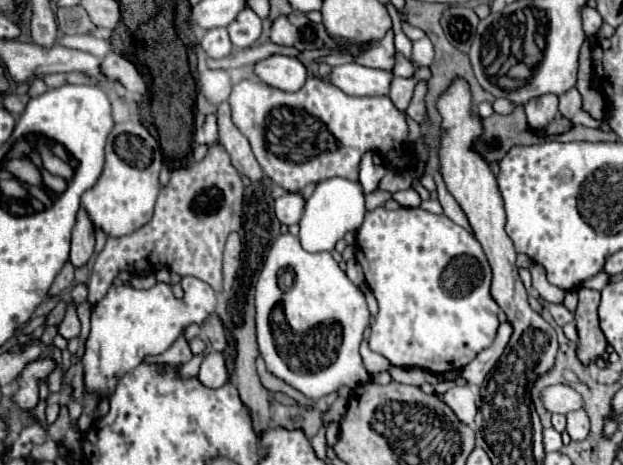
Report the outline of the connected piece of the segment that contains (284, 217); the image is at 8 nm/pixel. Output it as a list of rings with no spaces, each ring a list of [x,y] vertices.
[[[284,194],[274,204],[276,218],[284,226],[296,224],[300,220],[300,216],[302,216],[302,208],[304,208],[304,198],[300,194]]]

